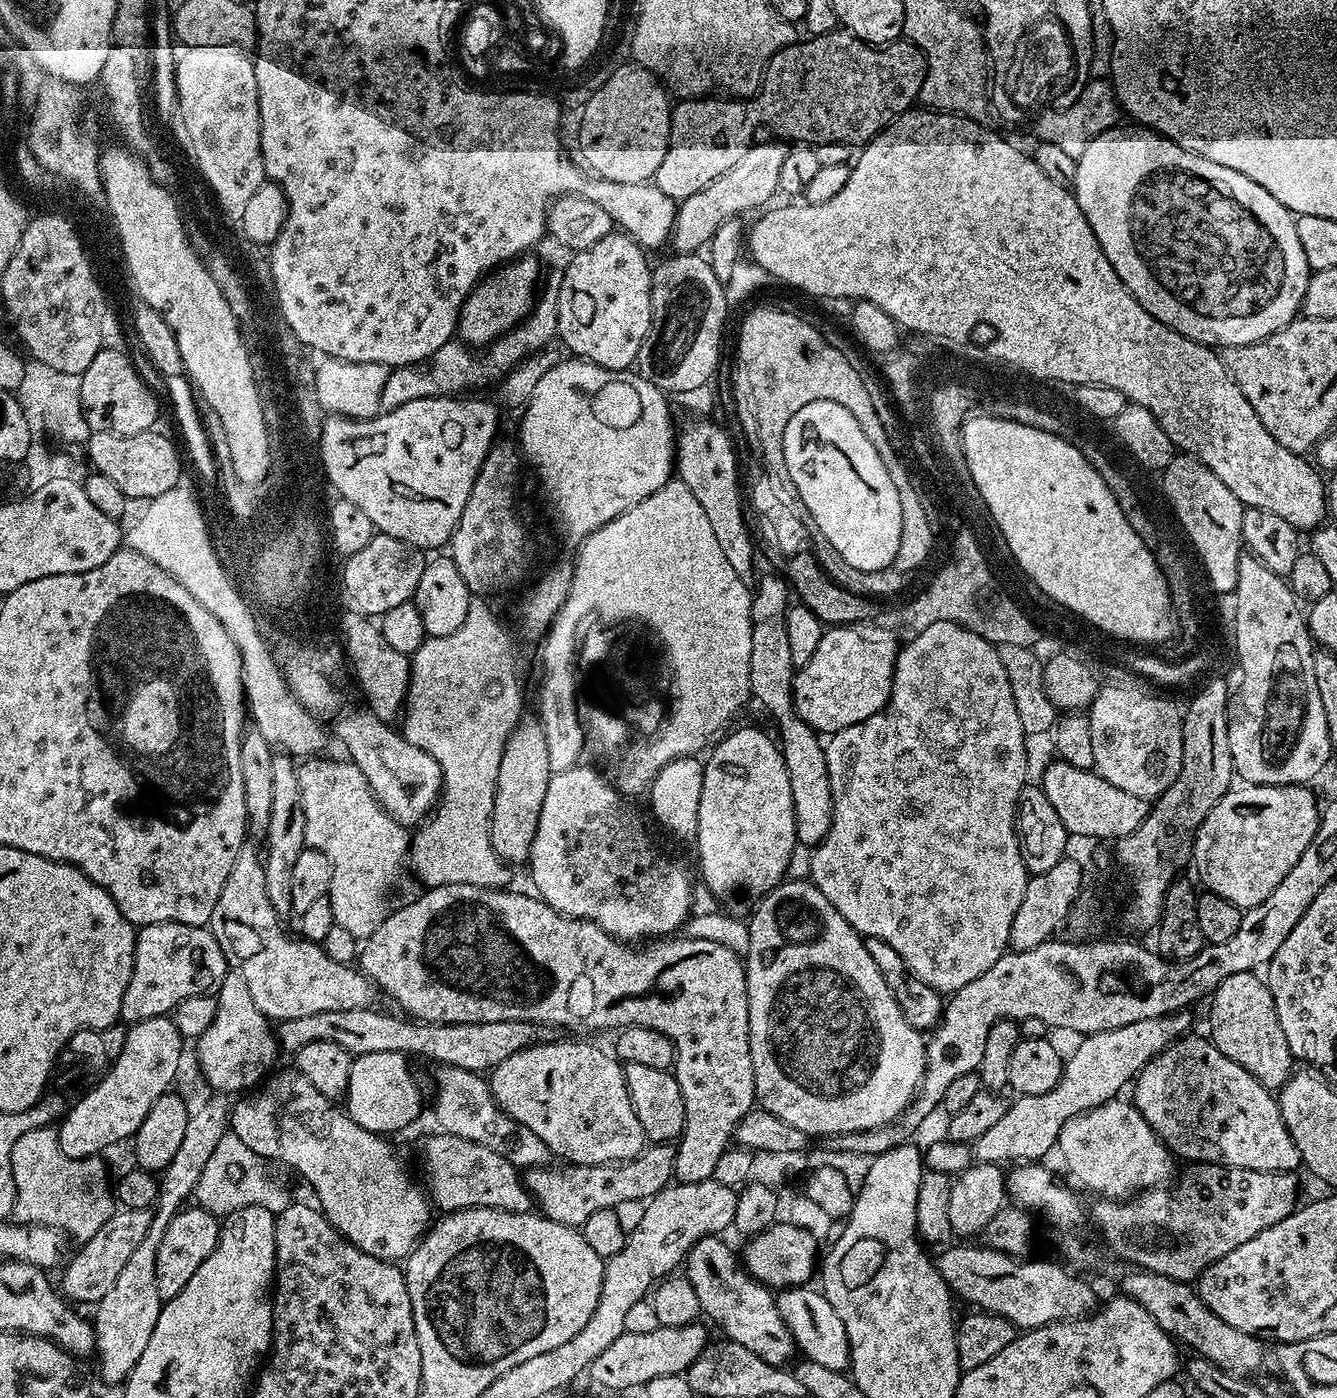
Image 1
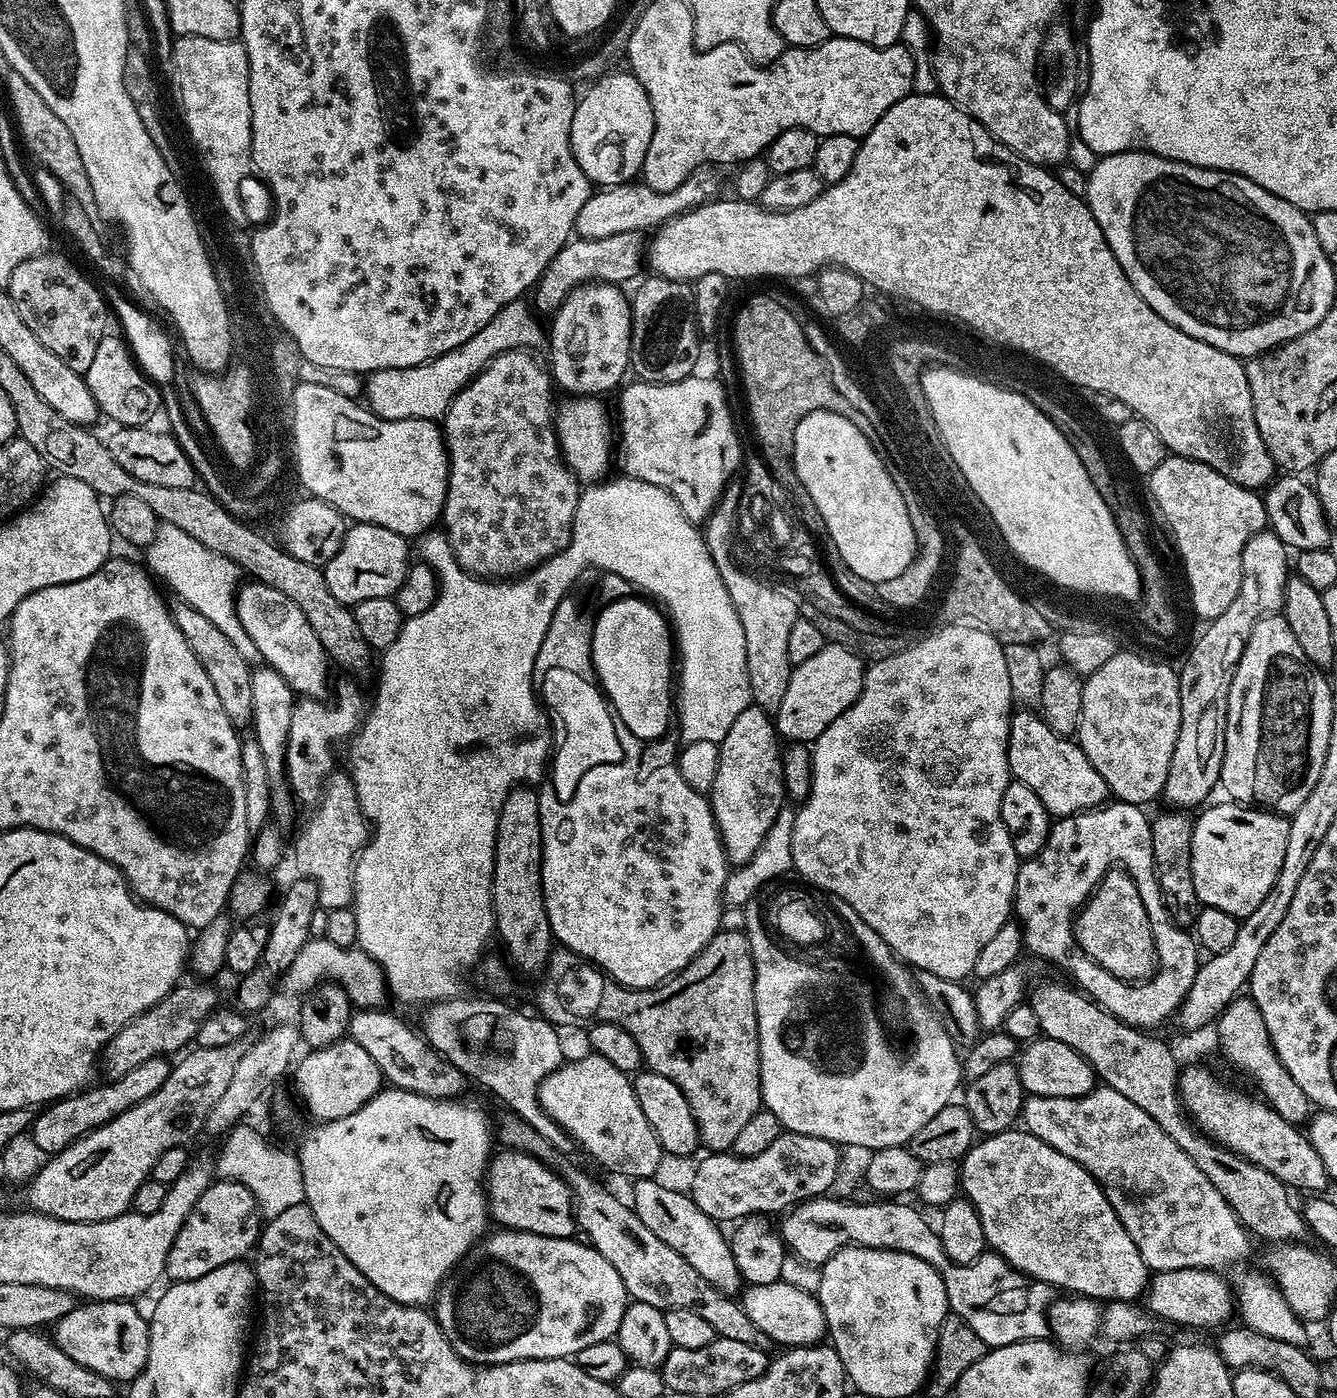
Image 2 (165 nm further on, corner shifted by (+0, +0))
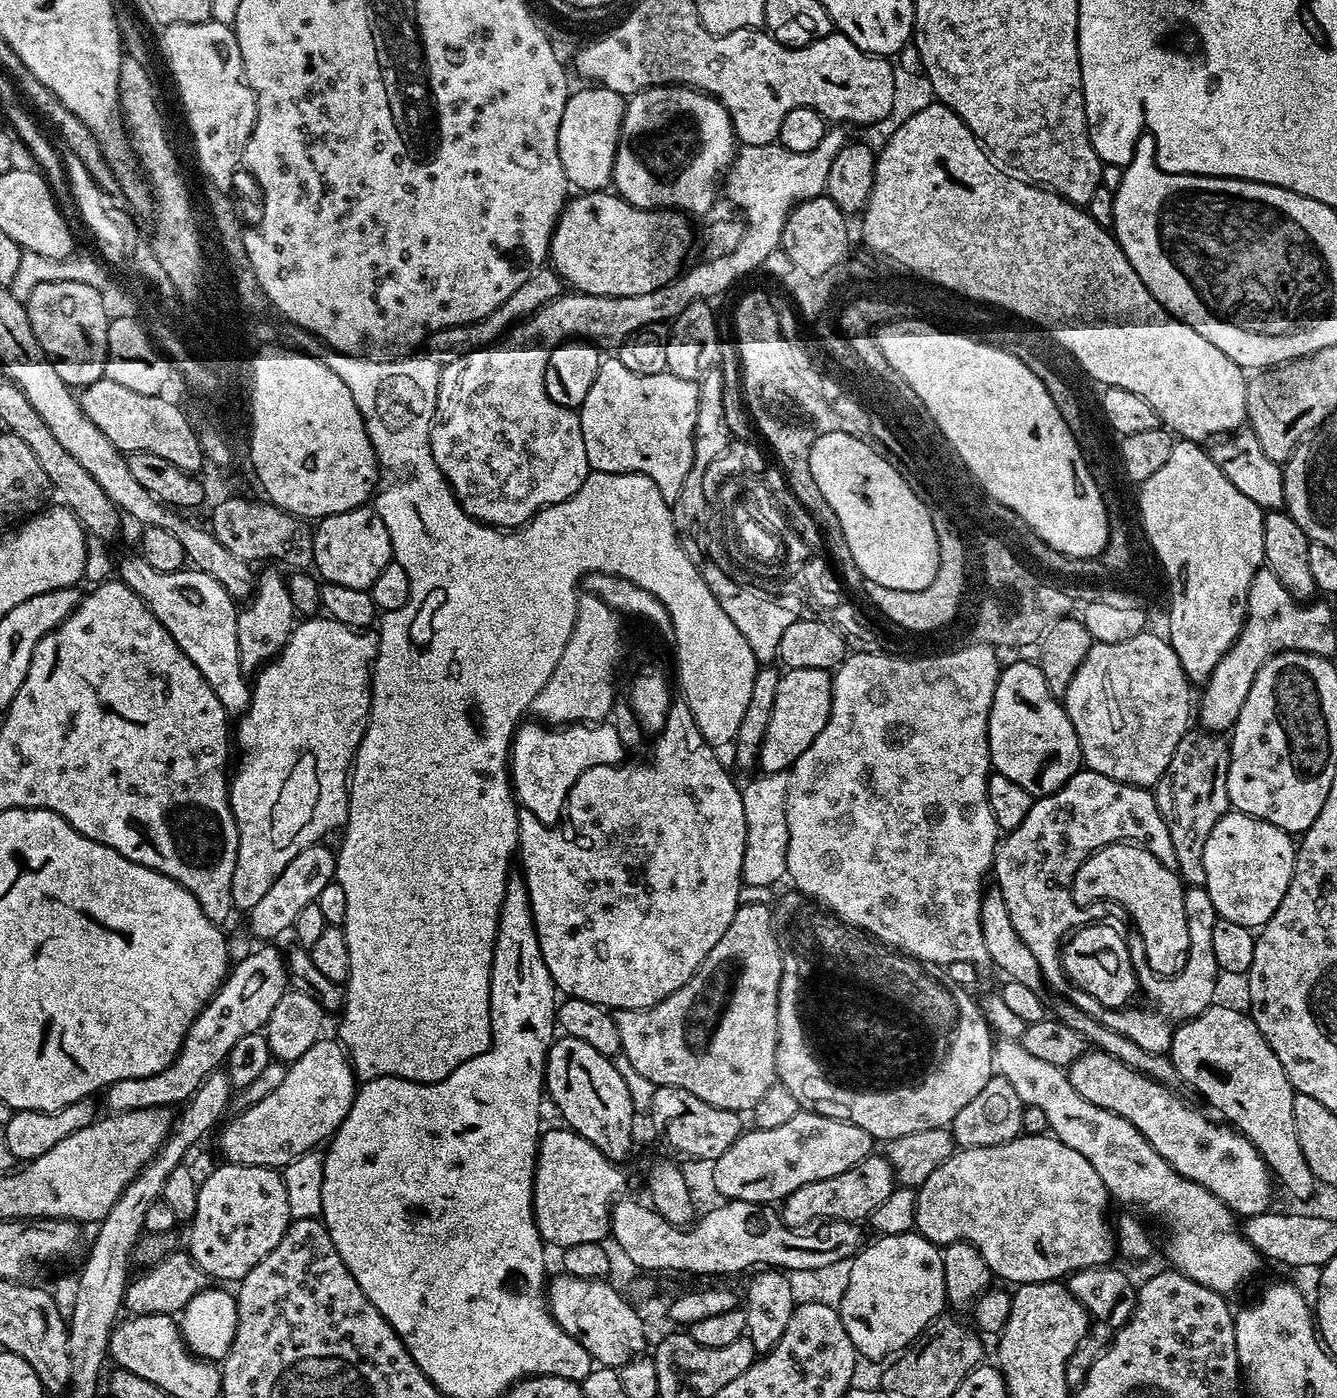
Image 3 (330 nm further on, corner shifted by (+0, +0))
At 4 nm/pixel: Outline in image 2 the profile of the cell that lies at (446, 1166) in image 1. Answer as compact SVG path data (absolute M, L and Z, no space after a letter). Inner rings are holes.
M500 1150L488 1161L486 1177L488 1210L501 1229L542 1234L550 1238L569 1238L577 1231L572 1192L555 1168L525 1152Z

